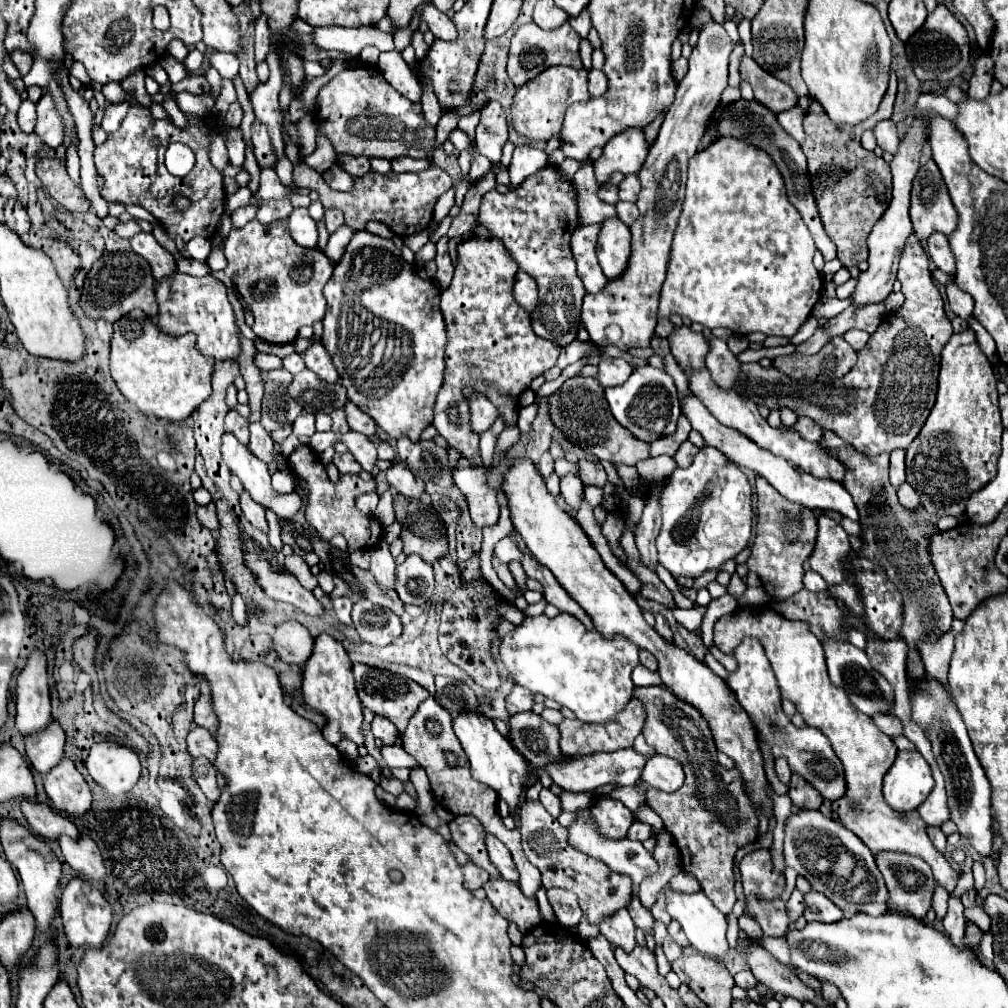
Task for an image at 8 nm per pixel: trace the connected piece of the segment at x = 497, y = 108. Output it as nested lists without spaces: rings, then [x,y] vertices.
[[[488,102],[488,106],[482,108],[480,124],[476,128],[476,148],[492,164],[500,164],[506,140],[508,140],[508,122],[504,108],[500,106],[500,102]]]

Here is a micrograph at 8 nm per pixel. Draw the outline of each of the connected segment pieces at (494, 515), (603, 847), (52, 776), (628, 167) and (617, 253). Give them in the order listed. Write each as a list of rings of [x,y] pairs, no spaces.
[[[486,466],[455,469],[452,478],[454,484],[460,488],[460,492],[466,496],[472,522],[478,528],[494,526],[498,522],[500,506],[498,506],[496,490],[486,486]]]
[[[584,808],[584,810],[578,810],[578,812],[576,812],[576,820],[568,826],[568,844],[570,844],[572,848],[584,852],[584,854],[590,856],[590,858],[596,858],[596,860],[604,862],[604,864],[610,866],[614,872],[628,874],[628,876],[632,878],[634,886],[638,886],[644,876],[656,872],[656,868],[658,868],[654,856],[642,846],[642,842],[630,840],[630,838],[614,840],[614,838],[602,836],[602,834],[598,832],[598,824],[594,822],[594,816],[590,814],[590,808]]]
[[[68,758],[44,778],[44,788],[52,808],[62,816],[84,816],[90,810],[90,788]]]
[[[628,128],[616,134],[606,146],[602,156],[594,162],[594,172],[600,184],[608,180],[612,172],[632,174],[638,172],[648,154],[648,140],[642,128]]]
[[[606,218],[602,222],[596,254],[606,278],[622,274],[630,256],[630,230],[620,218]]]

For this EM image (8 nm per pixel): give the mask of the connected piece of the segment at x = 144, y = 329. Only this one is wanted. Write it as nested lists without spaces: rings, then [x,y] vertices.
[[[132,310],[114,324],[110,350],[112,378],[120,392],[146,416],[168,422],[186,420],[210,396],[212,366],[212,358],[194,350],[194,334],[162,334],[142,310]]]

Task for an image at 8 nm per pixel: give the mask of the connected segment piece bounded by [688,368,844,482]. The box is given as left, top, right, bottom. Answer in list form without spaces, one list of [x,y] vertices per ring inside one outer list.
[[[706,368],[690,374],[690,390],[694,392],[694,396],[698,400],[702,400],[702,404],[726,426],[742,432],[746,438],[750,438],[752,442],[756,442],[760,448],[772,452],[774,456],[780,456],[780,458],[786,458],[788,462],[796,464],[798,468],[802,468],[804,472],[816,476],[816,478],[828,478],[828,480],[834,480],[834,482],[842,482],[844,480],[844,464],[828,450],[828,448],[822,448],[820,442],[808,442],[804,440],[794,428],[786,428],[786,426],[780,426],[780,428],[772,428],[758,412],[756,404],[750,402],[748,398],[742,398],[740,394],[736,394],[734,390],[726,392],[726,390],[718,390],[718,386],[714,386],[710,374]]]

